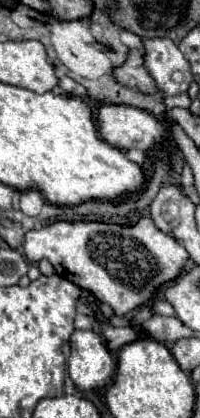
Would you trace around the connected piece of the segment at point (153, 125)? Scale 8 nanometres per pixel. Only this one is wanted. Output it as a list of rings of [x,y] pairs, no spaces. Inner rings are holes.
[[[129,105],[99,107],[97,125],[103,141],[117,149],[123,149],[140,166],[147,157],[145,151],[153,147],[155,137],[163,135],[163,125],[151,113]]]

